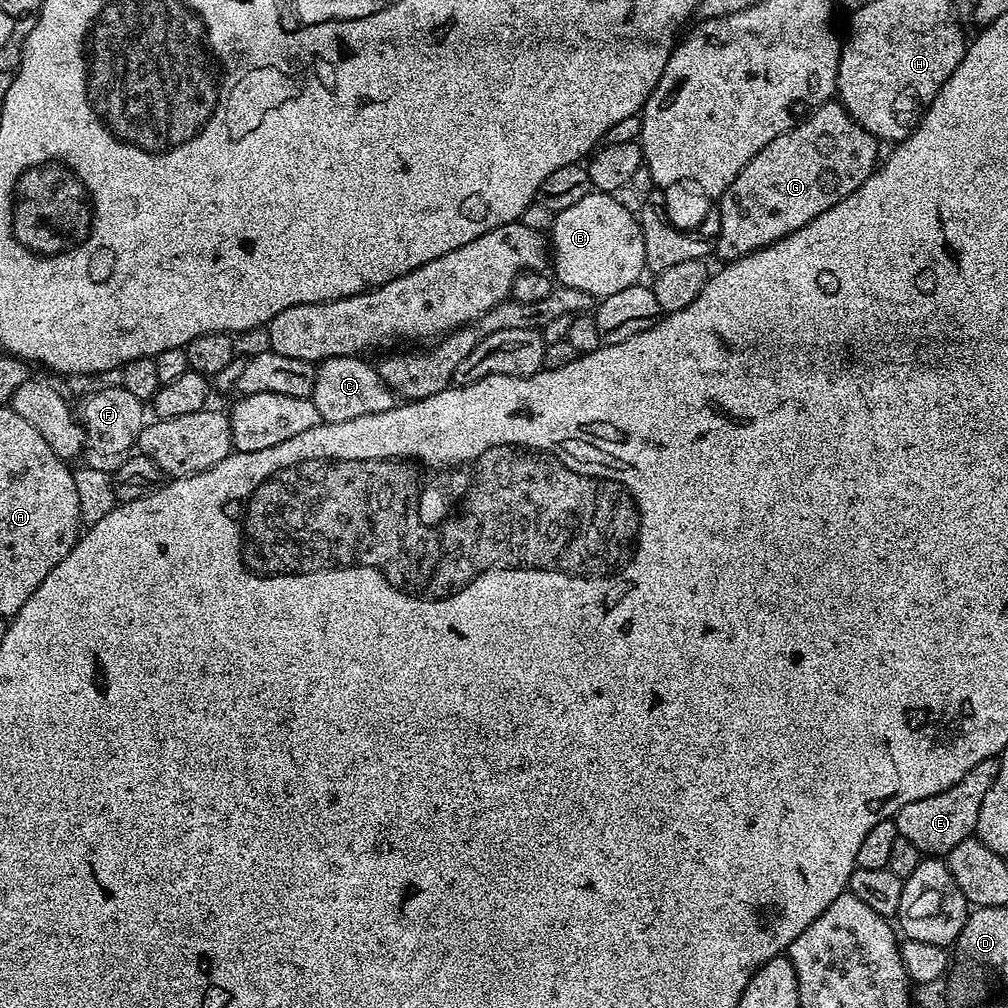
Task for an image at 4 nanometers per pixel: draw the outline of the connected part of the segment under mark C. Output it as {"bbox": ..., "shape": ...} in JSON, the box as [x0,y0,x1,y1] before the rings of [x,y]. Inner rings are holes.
{"bbox":[311,356,398,424],"shape":[[[359,356],[326,358],[316,364],[316,377],[311,400],[318,406],[318,414],[325,424],[350,422],[350,418],[362,418],[362,414],[382,414],[382,410],[396,407],[398,397],[380,376],[375,367]]]}

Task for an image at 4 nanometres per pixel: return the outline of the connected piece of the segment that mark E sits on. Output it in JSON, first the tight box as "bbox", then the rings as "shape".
{"bbox":[894,756,999,858],"shape":[[[991,756],[986,758],[986,762],[978,762],[978,766],[974,766],[974,770],[970,770],[962,782],[950,786],[950,790],[942,790],[942,794],[922,798],[922,802],[910,802],[910,806],[902,806],[902,810],[898,810],[894,817],[897,836],[912,842],[921,854],[932,858],[943,857],[975,833],[978,810],[982,810],[982,798],[986,798],[990,786],[994,786],[999,769],[999,759]]]}

